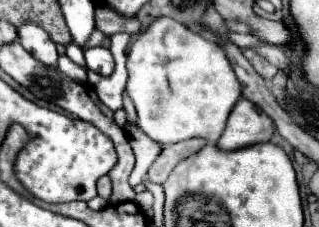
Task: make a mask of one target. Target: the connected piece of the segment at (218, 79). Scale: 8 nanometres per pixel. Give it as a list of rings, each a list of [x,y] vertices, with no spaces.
[[[159,18],[147,30],[143,30],[127,50],[127,70],[129,80],[125,92],[133,100],[133,106],[139,116],[139,128],[159,144],[175,144],[189,138],[205,138],[217,142],[227,116],[235,102],[241,98],[241,86],[235,78],[233,66],[223,50],[223,44],[217,40],[207,40],[201,34],[189,30],[187,26],[171,20]]]

